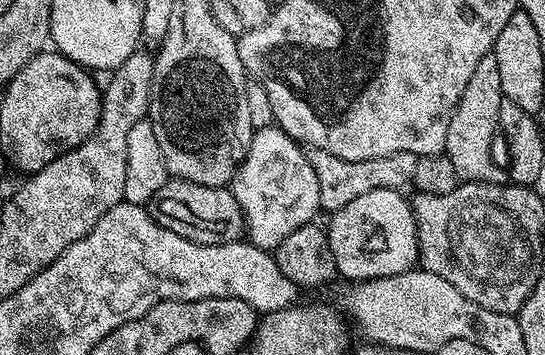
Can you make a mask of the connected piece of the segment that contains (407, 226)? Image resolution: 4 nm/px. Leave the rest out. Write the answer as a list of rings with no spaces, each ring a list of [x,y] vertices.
[[[398,189],[371,190],[371,194],[363,194],[355,198],[355,202],[347,202],[343,210],[332,213],[330,224],[327,224],[331,254],[335,258],[335,266],[340,275],[345,275],[349,282],[374,280],[380,276],[403,274],[408,268],[418,263],[417,254],[417,223],[412,203],[404,200]]]

